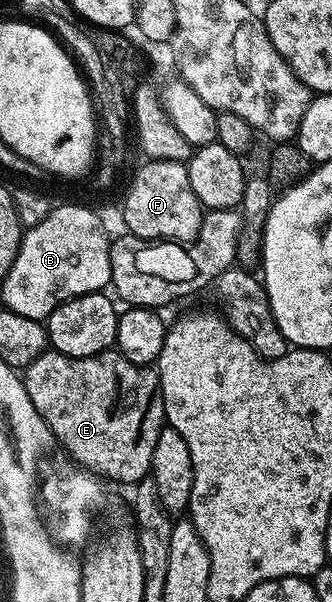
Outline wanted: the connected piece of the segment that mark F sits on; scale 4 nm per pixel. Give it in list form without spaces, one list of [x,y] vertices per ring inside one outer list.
[[[182,161],[143,162],[145,165],[132,177],[132,190],[122,202],[124,228],[133,237],[153,243],[158,241],[175,241],[192,243],[201,236],[204,227],[205,208],[198,195],[190,187],[188,167]]]

